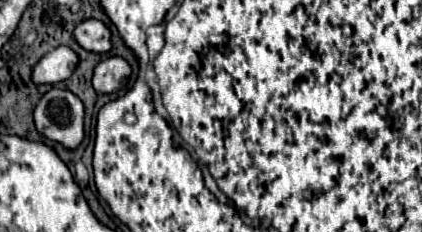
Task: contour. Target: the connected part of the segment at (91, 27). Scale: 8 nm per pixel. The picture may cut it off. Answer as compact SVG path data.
M83 20L75 32L73 32L75 40L89 52L109 52L113 48L111 44L111 30L101 22L101 20Z

